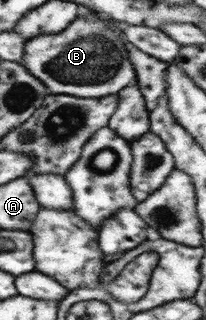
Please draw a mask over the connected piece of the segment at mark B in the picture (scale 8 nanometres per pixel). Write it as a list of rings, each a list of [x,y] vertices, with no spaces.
[[[78,16],[65,30],[57,34],[41,34],[25,41],[20,63],[31,75],[35,76],[35,79],[43,82],[50,94],[76,97],[115,96],[117,92],[127,88],[131,82],[134,83],[137,75],[121,40],[121,31],[113,32],[99,20],[101,18]]]

